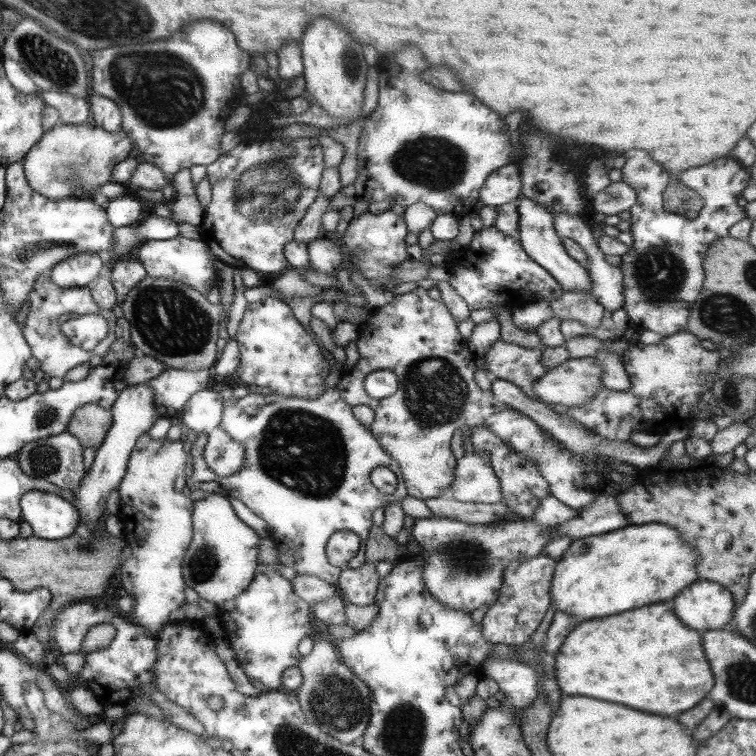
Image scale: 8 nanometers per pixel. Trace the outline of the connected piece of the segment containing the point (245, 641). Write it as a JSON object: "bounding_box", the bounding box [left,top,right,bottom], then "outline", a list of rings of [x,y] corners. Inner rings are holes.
{"bounding_box":[216,564,316,691],"outline":[[[257,564],[249,586],[234,596],[231,601],[223,602],[216,606],[216,617],[221,623],[223,639],[233,649],[237,663],[243,668],[246,677],[254,684],[275,691],[281,686],[281,673],[287,667],[297,666],[301,655],[297,652],[297,645],[301,638],[309,637],[310,632],[316,627],[311,617],[310,606],[293,592],[290,580],[281,577],[277,571],[265,564]]]}

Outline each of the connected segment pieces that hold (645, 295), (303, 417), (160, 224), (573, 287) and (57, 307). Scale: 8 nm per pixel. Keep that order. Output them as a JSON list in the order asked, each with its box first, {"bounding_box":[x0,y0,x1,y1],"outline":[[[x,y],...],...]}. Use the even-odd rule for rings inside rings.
[{"bounding_box":[618,150,750,338],"outline":[[[629,150],[623,154],[623,158],[625,158],[625,164],[621,168],[623,178],[620,181],[635,191],[636,201],[629,208],[629,232],[633,243],[631,247],[627,248],[627,252],[620,256],[618,266],[621,269],[621,285],[623,285],[621,309],[627,313],[629,325],[639,334],[644,330],[649,330],[659,334],[662,338],[668,338],[677,332],[686,332],[687,312],[689,312],[693,300],[697,298],[704,279],[702,260],[707,247],[711,242],[728,236],[729,228],[744,217],[743,207],[737,205],[737,199],[741,197],[743,188],[750,181],[749,173],[737,162],[733,162],[731,158],[729,160],[719,158],[711,164],[703,164],[681,172],[679,182],[687,188],[695,190],[703,200],[697,216],[689,220],[663,209],[663,190],[669,182],[669,174],[661,168],[661,164],[653,162],[643,150]]]},{"bounding_box":[218,388,406,586],"outline":[[[327,388],[321,396],[313,401],[297,398],[286,398],[283,396],[277,396],[277,394],[263,396],[261,394],[248,393],[246,396],[243,396],[243,398],[239,398],[235,401],[223,402],[222,407],[223,410],[219,426],[225,431],[225,433],[227,433],[227,435],[229,435],[229,437],[231,437],[231,439],[241,444],[241,447],[243,447],[244,458],[246,460],[244,461],[244,466],[237,473],[224,477],[218,484],[228,497],[237,498],[237,500],[240,500],[251,512],[253,512],[253,514],[265,521],[265,526],[269,526],[269,538],[271,538],[273,545],[275,545],[275,551],[277,551],[277,561],[279,561],[279,564],[282,564],[285,567],[290,566],[297,575],[317,576],[323,579],[323,581],[327,581],[329,585],[336,586],[341,570],[340,568],[329,564],[325,554],[325,547],[327,544],[327,539],[329,539],[331,534],[346,530],[353,532],[353,534],[357,535],[357,537],[361,539],[361,546],[359,546],[355,556],[347,560],[346,569],[357,569],[359,566],[363,566],[365,564],[365,540],[367,540],[367,533],[372,525],[371,514],[373,514],[373,510],[377,510],[377,508],[384,508],[387,506],[388,502],[400,501],[406,496],[406,490],[404,478],[402,477],[397,462],[393,458],[390,458],[380,447],[380,444],[377,440],[375,440],[375,438],[373,438],[371,432],[369,432],[369,428],[367,426],[363,426],[359,423],[359,421],[357,421],[357,419],[355,419],[355,417],[353,417],[351,407],[343,402],[340,393],[335,390],[335,388]],[[379,466],[385,466],[386,468],[389,468],[393,474],[395,474],[397,486],[395,486],[395,490],[393,490],[391,494],[381,494],[381,492],[379,492],[379,490],[371,484],[369,473],[371,473],[371,470],[374,470]]]},{"bounding_box":[102,215,178,275],"outline":[[[151,215],[134,225],[113,229],[113,245],[109,259],[103,260],[102,275],[109,275],[113,262],[126,257],[147,240],[167,240],[178,235],[177,225],[170,217]]]},{"bounding_box":[517,195,591,292],"outline":[[[523,195],[518,196],[517,214],[519,216],[517,227],[517,240],[525,254],[534,263],[543,267],[559,285],[562,291],[587,291],[591,292],[591,282],[586,268],[583,268],[576,260],[573,260],[566,252],[553,229],[553,215],[544,206],[541,206]]]},{"bounding_box":[21,271,116,379],"outline":[[[50,271],[39,274],[33,289],[27,295],[29,302],[29,310],[25,317],[25,324],[21,329],[22,336],[29,346],[32,357],[37,359],[39,369],[42,370],[43,375],[53,378],[63,379],[65,373],[71,368],[87,365],[88,361],[97,355],[102,358],[109,349],[109,346],[114,340],[114,329],[116,324],[115,315],[111,309],[101,310],[97,304],[93,302],[89,287],[59,287],[49,278]],[[61,314],[97,314],[105,320],[107,324],[107,335],[104,340],[101,340],[95,348],[91,351],[83,351],[77,346],[72,346],[62,332],[60,331],[59,322],[57,319]]]}]

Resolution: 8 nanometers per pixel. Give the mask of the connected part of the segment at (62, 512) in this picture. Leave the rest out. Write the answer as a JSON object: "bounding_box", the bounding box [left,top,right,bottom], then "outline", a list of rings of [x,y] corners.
{"bounding_box":[19,490,79,540],"outline":[[[29,490],[19,500],[20,520],[25,521],[32,530],[34,537],[45,540],[59,540],[69,536],[79,524],[79,511],[63,497],[43,490]]]}

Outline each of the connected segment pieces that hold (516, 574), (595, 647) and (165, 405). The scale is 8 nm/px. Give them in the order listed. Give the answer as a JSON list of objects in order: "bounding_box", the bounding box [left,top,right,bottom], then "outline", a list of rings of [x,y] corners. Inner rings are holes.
[{"bounding_box":[481,554,555,645],"outline":[[[541,554],[527,560],[509,562],[501,570],[501,588],[497,590],[497,600],[482,618],[481,636],[489,644],[523,645],[529,642],[531,634],[537,630],[541,618],[552,604],[549,582],[553,578],[555,561]]]},{"bounding_box":[551,602,713,716],"outline":[[[669,602],[581,622],[579,628],[565,636],[551,662],[555,669],[555,683],[563,694],[589,696],[661,716],[673,716],[693,708],[701,698],[705,698],[713,684],[713,674],[701,648],[701,636],[677,620]]]},{"bounding_box":[147,367,213,416],"outline":[[[165,367],[159,376],[147,382],[154,393],[156,416],[182,415],[192,397],[210,387],[213,381],[211,370],[181,371]]]}]

